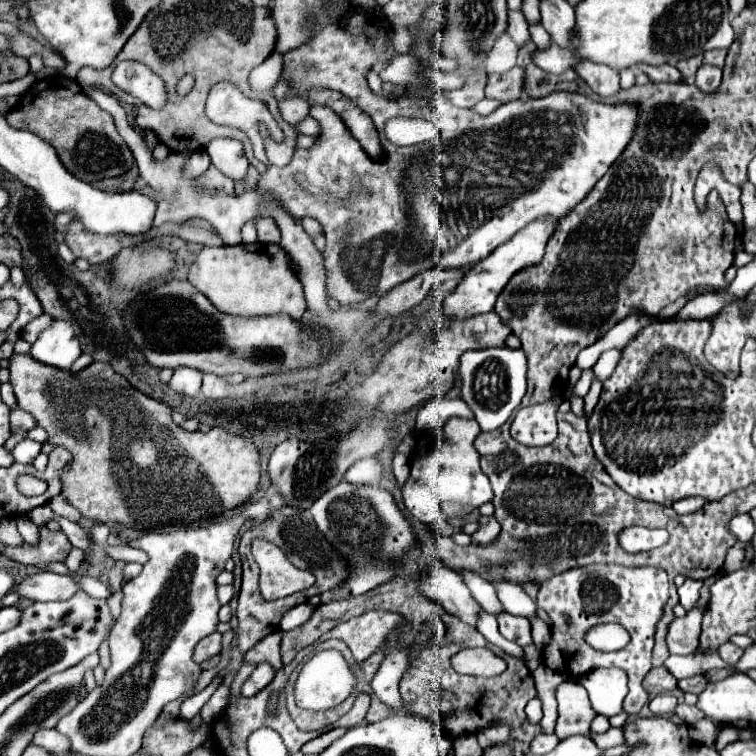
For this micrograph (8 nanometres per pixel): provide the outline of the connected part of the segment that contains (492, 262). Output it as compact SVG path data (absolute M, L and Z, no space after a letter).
M536 219L536 223L530 223L528 227L520 229L508 243L500 245L492 255L488 255L486 259L478 261L472 269L468 269L468 279L464 277L456 291L444 299L440 311L452 319L464 319L468 315L488 313L490 309L494 309L496 297L500 295L502 287L512 279L512 275L516 275L524 267L534 267L542 261L546 243L556 227L558 219Z

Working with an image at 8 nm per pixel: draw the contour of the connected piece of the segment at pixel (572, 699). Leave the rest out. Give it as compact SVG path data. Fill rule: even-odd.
M564 681L556 687L558 699L558 723L556 735L558 739L566 739L570 735L588 733L592 719L598 715L590 701L584 687L576 681Z

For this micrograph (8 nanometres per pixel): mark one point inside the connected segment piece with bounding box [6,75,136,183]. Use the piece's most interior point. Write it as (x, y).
(56, 109)

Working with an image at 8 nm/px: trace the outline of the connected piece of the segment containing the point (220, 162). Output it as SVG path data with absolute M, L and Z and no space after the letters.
M218 137L206 145L206 153L210 155L212 165L232 181L246 179L248 159L244 155L244 145L238 139Z

